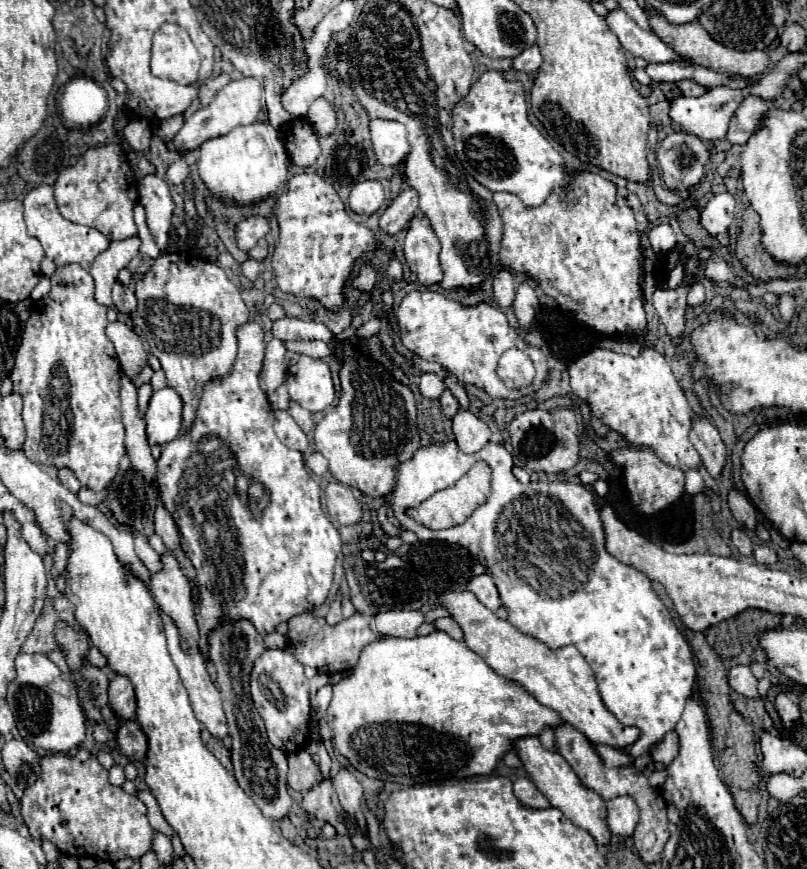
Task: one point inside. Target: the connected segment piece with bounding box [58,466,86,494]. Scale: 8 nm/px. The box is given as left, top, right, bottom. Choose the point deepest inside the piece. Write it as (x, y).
(65, 475)

